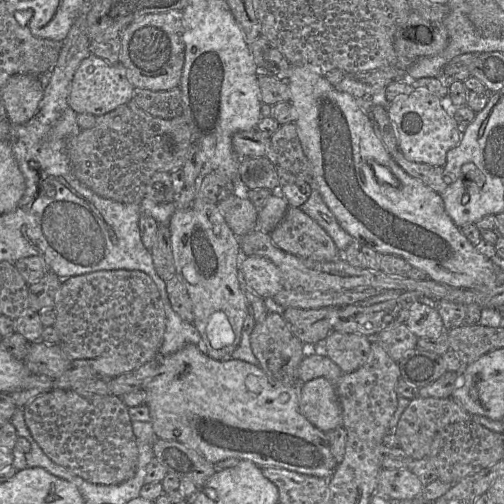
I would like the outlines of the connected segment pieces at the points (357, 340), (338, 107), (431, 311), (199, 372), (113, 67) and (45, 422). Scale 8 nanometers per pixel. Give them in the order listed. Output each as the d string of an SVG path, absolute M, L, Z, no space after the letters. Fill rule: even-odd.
M332 331L324 340L315 344L316 353L329 357L343 373L350 373L366 363L371 351L371 339L357 333Z
M292 66L287 83L291 94L290 103L295 110L294 123L303 151L311 165L312 179L324 202L347 233L360 243L371 246L379 254L402 257L435 282L463 289L493 284L499 270L491 259L479 253L461 228L453 222L446 212L442 195L408 175L395 162L376 135L368 114L358 106L352 95L338 91L326 80L324 74L306 66ZM373 162L387 167L397 179L398 185L380 182L372 168Z
M421 302L412 305L405 324L418 338L437 338L447 331L435 306Z
M185 345L179 351L159 357L157 374L146 384L146 403L150 421L157 438L177 441L195 450L208 462L225 459L248 460L259 467L278 467L294 472L329 478L337 462L328 438L310 423L299 409L299 387L273 384L258 365L234 358L215 360L197 345Z
M89 54L78 66L71 83L69 106L77 113L101 116L131 101L135 87L128 80L125 68L120 64L109 64Z
M52 389L24 407L25 423L43 452L56 464L93 484L115 485L135 474L138 449L128 407L114 395L82 397L71 389Z

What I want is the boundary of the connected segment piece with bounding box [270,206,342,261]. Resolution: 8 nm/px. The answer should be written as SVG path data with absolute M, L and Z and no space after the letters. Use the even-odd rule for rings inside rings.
M290 207L280 224L270 233L274 245L284 252L318 261L342 257L328 233L300 208Z

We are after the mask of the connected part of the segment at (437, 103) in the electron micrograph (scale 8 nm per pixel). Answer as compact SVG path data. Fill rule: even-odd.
M415 89L388 104L390 121L396 131L397 145L404 157L416 163L444 167L449 150L462 140L453 116L442 106L442 99L428 91Z

